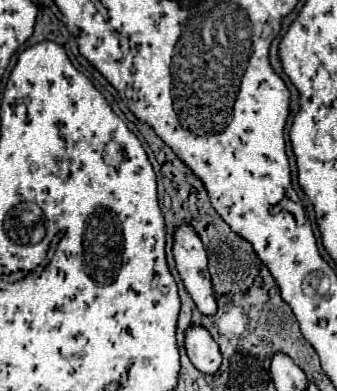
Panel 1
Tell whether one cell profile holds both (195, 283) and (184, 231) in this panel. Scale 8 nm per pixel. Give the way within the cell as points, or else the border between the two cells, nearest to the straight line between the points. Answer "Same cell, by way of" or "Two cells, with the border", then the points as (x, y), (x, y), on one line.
Same cell, by way of (179, 250)

